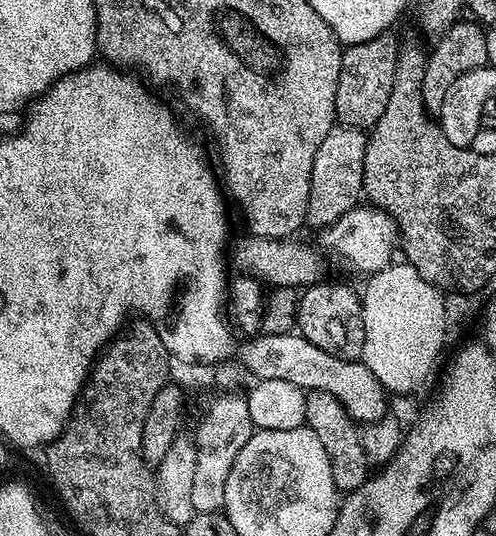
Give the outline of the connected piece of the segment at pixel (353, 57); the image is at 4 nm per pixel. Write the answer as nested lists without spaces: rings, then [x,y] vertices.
[[[391,32],[379,34],[373,40],[344,49],[335,101],[335,117],[342,125],[371,128],[381,112],[385,112],[385,104],[389,104],[389,94],[393,92],[393,80],[397,76],[401,45],[400,39],[395,39],[393,35]]]

